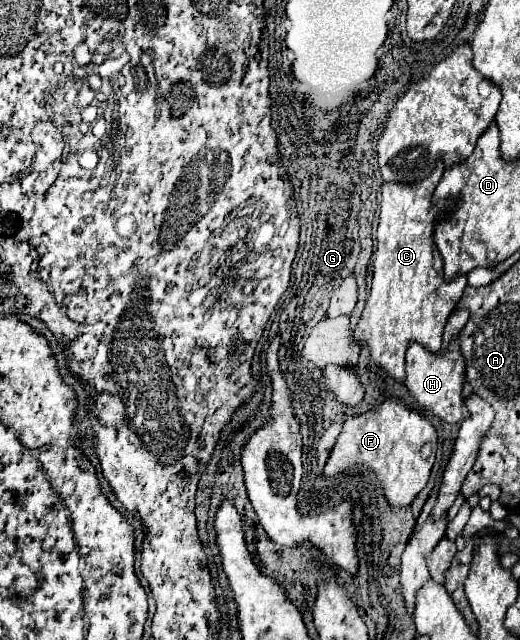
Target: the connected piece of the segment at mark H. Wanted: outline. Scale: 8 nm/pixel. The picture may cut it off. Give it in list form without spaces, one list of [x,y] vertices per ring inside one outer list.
[[[458,339],[452,341],[450,351],[440,355],[432,355],[430,351],[424,351],[422,345],[412,343],[406,351],[406,387],[410,395],[418,401],[418,405],[438,419],[446,423],[460,423],[468,419],[468,409],[462,401],[462,383],[464,383],[464,357],[458,347]]]

